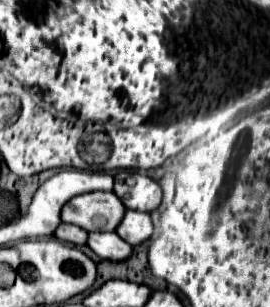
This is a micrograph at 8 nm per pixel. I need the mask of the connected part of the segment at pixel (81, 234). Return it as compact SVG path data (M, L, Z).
M61 223L55 231L55 237L73 245L85 245L87 243L87 231L77 227L77 225L69 225L69 223Z

